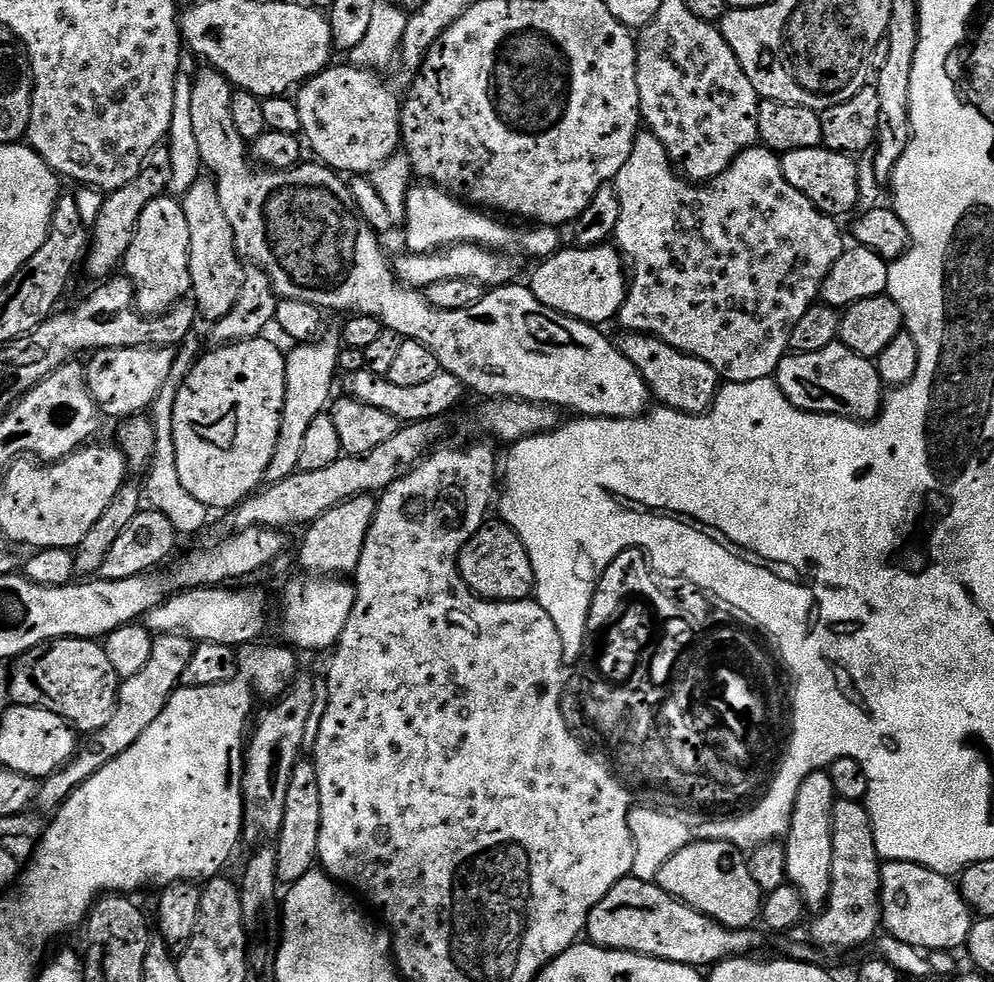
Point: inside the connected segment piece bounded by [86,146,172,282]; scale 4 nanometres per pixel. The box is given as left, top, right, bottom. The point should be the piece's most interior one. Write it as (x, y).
(117, 222)

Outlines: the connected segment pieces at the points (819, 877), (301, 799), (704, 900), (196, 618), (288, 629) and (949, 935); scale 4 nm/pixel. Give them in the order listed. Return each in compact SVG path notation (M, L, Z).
M817 770L809 774L802 782L802 786L798 786L798 798L794 798L790 830L783 841L788 883L799 890L809 909L823 909L828 903L828 895L832 889L834 866L832 815L837 799L834 782L830 782L827 771Z
M301 758L299 762L294 766L294 774L290 774L290 786L286 789L286 814L282 814L282 830L279 836L275 837L274 847L278 854L278 878L280 884L284 886L290 886L294 882L298 882L298 878L306 878L306 874L313 871L318 864L318 834L322 830L322 793L318 790L318 770L315 763L311 759Z
M720 838L693 839L662 865L655 884L694 911L728 928L752 928L762 916L762 893L750 878L748 856L735 843Z
M244 586L190 588L165 598L143 618L143 625L156 636L187 636L193 642L218 642L239 649L259 641L268 624L268 604L260 592Z
M308 578L304 580L287 581L288 589L284 592L284 609L280 612L280 620L284 623L284 636L293 649L305 648L308 652L320 652L323 648L335 649L336 643L340 641L342 630L346 630L346 622L350 622L350 614L354 610L356 601L355 583L346 581L344 578Z
M901 860L880 865L880 915L887 935L925 953L955 953L956 948L963 949L974 923L974 913L955 879L921 864Z

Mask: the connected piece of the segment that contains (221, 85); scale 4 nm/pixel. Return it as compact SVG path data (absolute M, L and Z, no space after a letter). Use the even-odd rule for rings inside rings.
M207 66L201 67L201 72L198 71L193 75L192 78L192 93L190 94L190 122L194 126L194 139L198 141L198 154L202 154L202 165L205 169L208 168L210 171L211 179L216 181L216 189L218 190L218 198L222 202L222 210L226 210L226 219L230 221L230 226L234 226L234 234L236 235L236 249L238 250L238 254L242 257L249 265L256 265L262 271L265 272L269 276L269 280L272 283L272 288L275 290L277 297L280 300L293 300L294 302L306 302L307 304L313 304L314 306L318 306L322 310L327 310L329 313L332 312L344 312L343 314L359 314L361 316L373 316L374 318L378 318L381 324L384 327L389 328L390 330L394 330L398 333L399 336L403 336L406 340L417 340L418 342L422 342L422 346L426 346L435 356L438 358L438 362L440 363L441 369L443 371L449 372L450 374L454 374L454 378L458 378L460 381L464 383L465 389L471 390L472 388L474 391L477 392L478 395L484 396L483 398L503 398L506 400L525 400L526 402L534 402L535 404L550 404L554 408L558 408L561 410L567 410L569 408L570 411L576 412L572 414L579 414L581 417L584 418L599 418L601 420L625 420L626 418L634 418L635 416L642 416L645 415L649 411L650 403L648 404L648 400L650 401L650 393L648 387L646 386L646 382L642 378L642 374L638 374L638 370L634 367L634 362L630 362L630 358L626 358L626 354L622 354L620 352L619 347L615 343L612 344L610 341L607 340L606 337L603 336L601 329L594 324L587 324L586 322L582 322L581 320L575 320L574 318L570 318L569 316L563 316L562 314L558 314L554 310L550 310L546 306L542 306L542 302L538 302L538 298L534 298L534 294L532 293L531 287L525 286L524 288L520 285L520 282L513 282L511 284L504 285L503 288L493 288L491 290L485 291L484 297L479 300L477 304L473 304L471 308L463 308L462 310L442 310L441 308L434 307L423 294L423 291L417 290L415 288L409 288L407 284L401 282L397 275L396 269L394 267L393 261L390 259L388 260L388 256L384 253L384 248L380 245L381 237L378 235L376 231L366 222L366 218L362 218L362 214L358 210L358 202L354 202L354 194L352 193L349 181L345 179L341 173L334 172L330 168L325 168L323 164L319 162L311 162L312 164L307 164L307 162L301 162L296 165L294 168L266 168L263 166L257 166L254 163L253 157L250 155L250 148L249 145L245 142L242 138L242 134L238 134L238 129L234 126L234 118L230 115L230 102L232 101L232 94L234 91L234 85L230 83L230 81L222 75L221 72L216 71L215 68L210 68Z

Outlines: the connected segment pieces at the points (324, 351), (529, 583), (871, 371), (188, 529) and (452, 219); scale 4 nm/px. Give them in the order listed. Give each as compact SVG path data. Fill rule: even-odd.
M325 334L320 339L312 341L311 344L296 344L293 347L293 352L289 351L287 353L286 398L284 399L284 409L282 410L282 422L278 430L278 446L274 446L274 458L270 458L270 466L268 467L266 477L268 484L282 482L286 478L293 476L295 472L300 471L300 458L304 449L306 433L308 433L310 425L314 423L314 418L325 415L326 409L333 399L332 383L335 382L336 376L338 377L338 364L334 358L339 357L341 347L342 340L339 335L331 336L331 334Z
M503 522L492 523L485 523L484 527L474 533L470 542L466 542L466 546L460 551L460 576L466 582L468 589L484 600L498 600L501 604L505 604L529 599L536 590L534 566L530 566L530 554L526 554L526 546L522 546L518 534L514 534L512 528Z
M839 342L826 346L826 350L814 350L814 354L785 354L774 379L782 394L786 394L786 398L795 408L800 408L803 412L821 412L824 416L845 416L848 420L861 422L875 420L886 399L886 385L879 376L877 365L854 354L854 350Z
M184 346L175 349L176 357L174 367L170 370L170 378L166 378L162 390L158 390L158 398L154 398L150 409L151 419L156 425L155 456L146 470L148 482L144 482L142 486L147 507L158 514L166 514L166 518L170 518L170 526L174 526L174 530L181 537L192 536L195 532L202 531L207 526L208 516L210 516L210 509L202 502L198 502L198 498L194 498L194 494L190 494L186 486L182 486L178 478L178 454L174 454L174 422L172 421L174 402L178 402L178 390L182 390L188 371L194 363L194 356L191 356L186 349L187 347Z
M420 182L408 191L406 202L406 227L403 229L404 240L409 252L435 252L442 248L450 248L454 244L480 244L484 248L494 248L498 252L536 256L547 258L560 251L562 241L555 227L552 226L520 226L511 228L503 219L477 210L462 200L444 191L443 188L429 186Z

